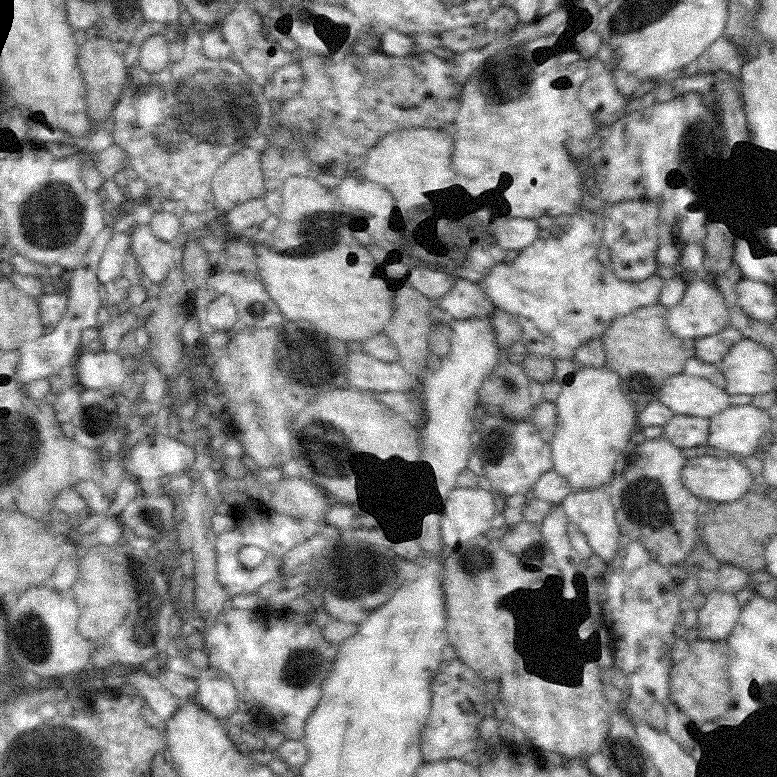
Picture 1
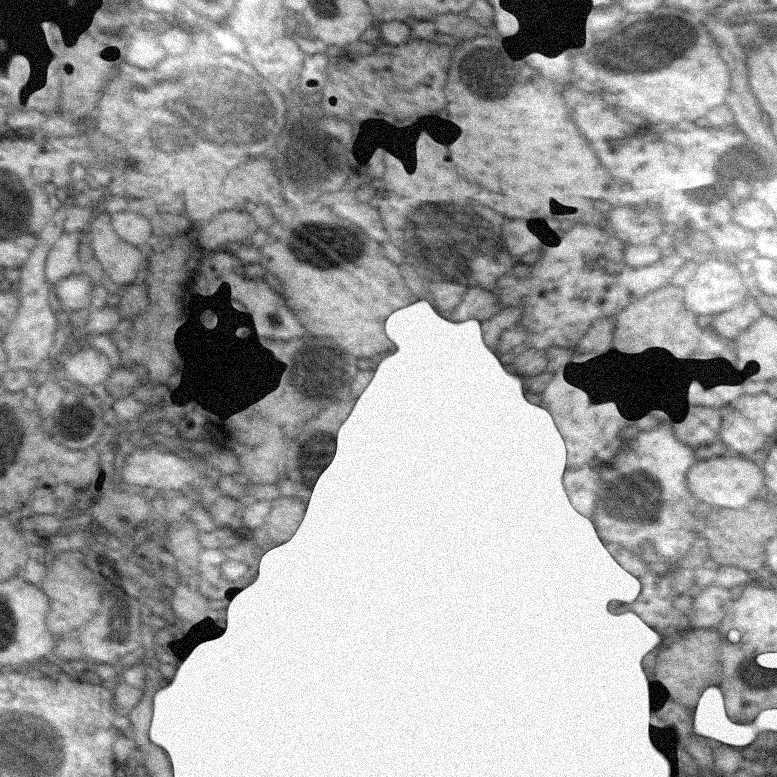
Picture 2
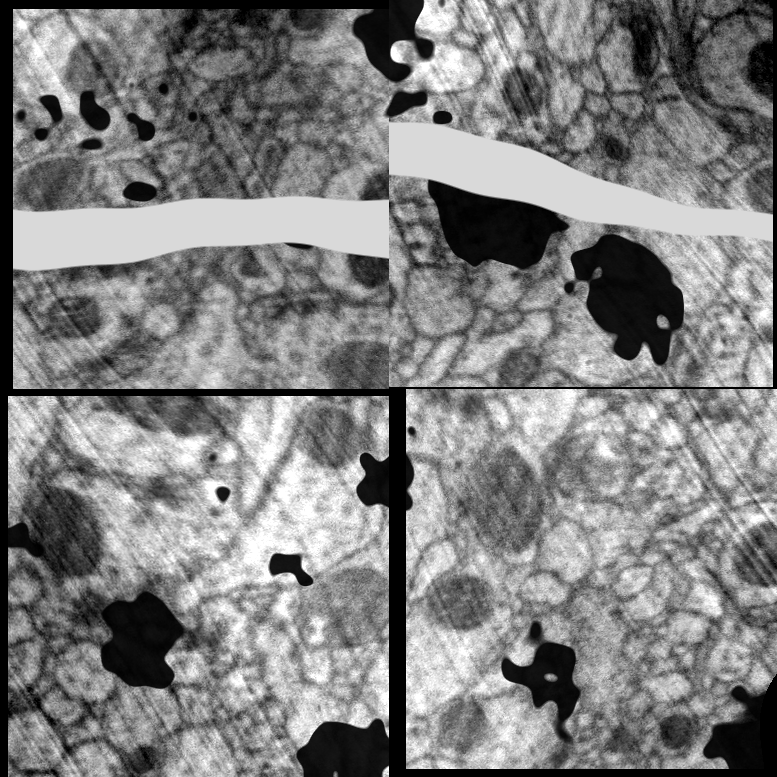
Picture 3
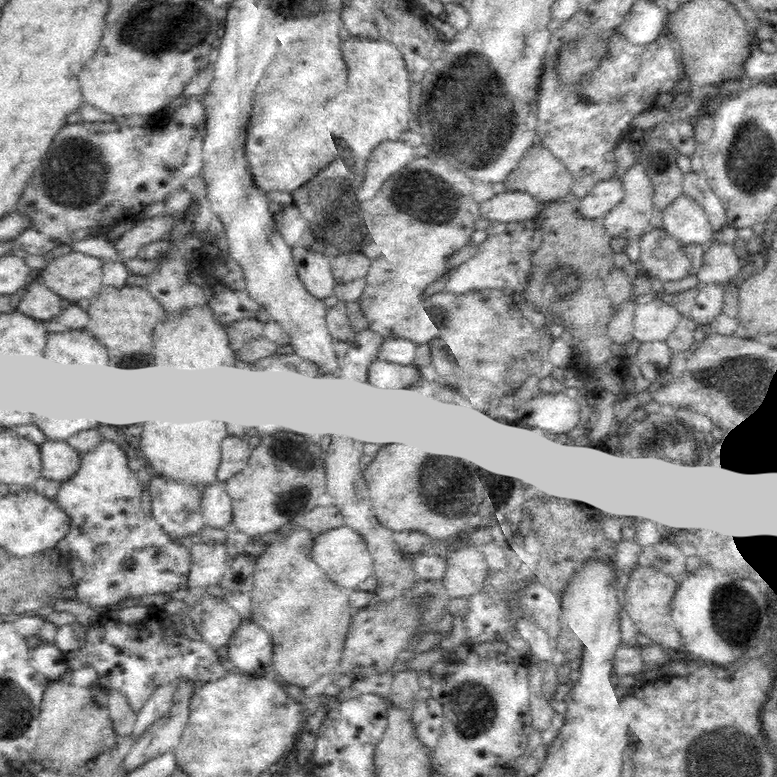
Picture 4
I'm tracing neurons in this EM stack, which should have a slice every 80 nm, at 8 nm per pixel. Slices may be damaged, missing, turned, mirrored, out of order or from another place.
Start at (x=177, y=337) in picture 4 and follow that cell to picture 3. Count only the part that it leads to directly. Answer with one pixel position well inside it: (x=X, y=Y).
(x=566, y=4)

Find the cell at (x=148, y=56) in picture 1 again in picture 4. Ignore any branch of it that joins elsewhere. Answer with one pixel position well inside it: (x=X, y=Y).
(x=644, y=23)

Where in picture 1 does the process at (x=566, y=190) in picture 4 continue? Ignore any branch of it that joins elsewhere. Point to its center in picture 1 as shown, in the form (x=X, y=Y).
(x=238, y=180)

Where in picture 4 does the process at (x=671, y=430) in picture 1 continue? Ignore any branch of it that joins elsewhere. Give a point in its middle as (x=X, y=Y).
(x=59, y=460)

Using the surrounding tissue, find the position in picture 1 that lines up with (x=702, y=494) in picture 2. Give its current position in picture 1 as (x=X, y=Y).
(x=700, y=490)

